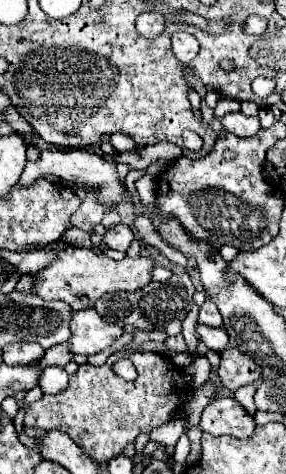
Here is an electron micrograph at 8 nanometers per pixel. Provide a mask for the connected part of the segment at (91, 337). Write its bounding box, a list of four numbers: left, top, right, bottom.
[68,308,122,356]

